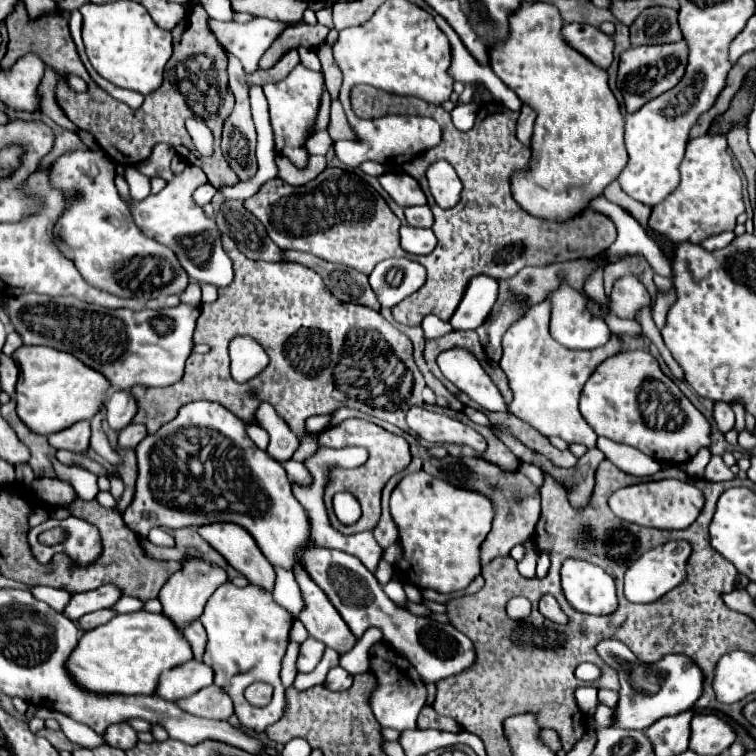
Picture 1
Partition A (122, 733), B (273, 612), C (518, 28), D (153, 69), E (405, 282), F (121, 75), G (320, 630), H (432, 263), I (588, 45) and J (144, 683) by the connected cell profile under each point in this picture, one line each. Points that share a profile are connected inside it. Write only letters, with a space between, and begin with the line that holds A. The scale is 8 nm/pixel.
A
B
C
D F
E
G
H
I
J

